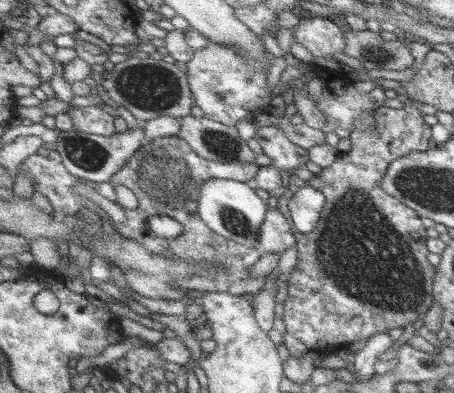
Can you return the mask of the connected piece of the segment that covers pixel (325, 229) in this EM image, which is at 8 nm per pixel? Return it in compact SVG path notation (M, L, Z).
M404 96L401 98L404 107L395 109L386 105L375 110L376 124L367 132L351 132L347 144L336 153L334 162L306 181L307 186L320 190L326 201L315 230L302 234L293 232L298 259L288 274L289 296L284 302L282 319L287 334L300 340L308 349L325 355L335 354L343 346L357 340L363 342L380 332L403 329L424 315L433 304L432 282L436 267L427 260L430 252L425 239L411 237L411 232L418 232L426 238L421 217L378 185L393 160L430 148L430 126L423 120L423 106Z

